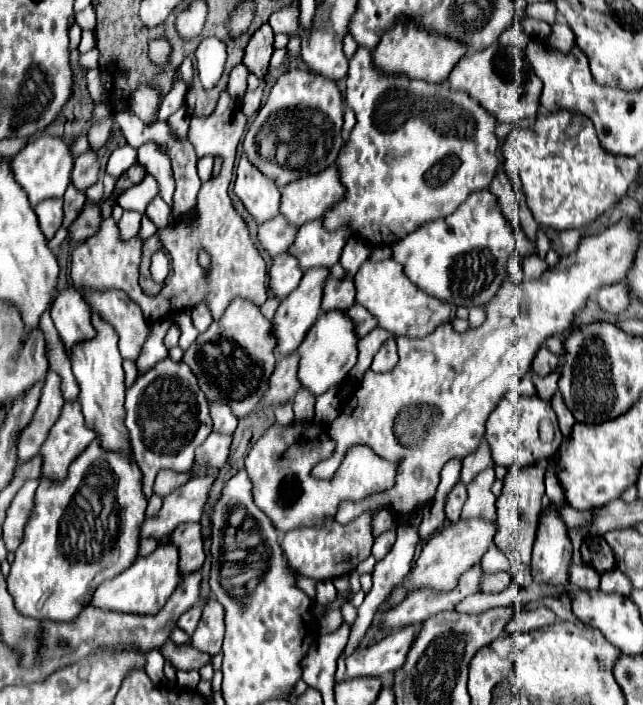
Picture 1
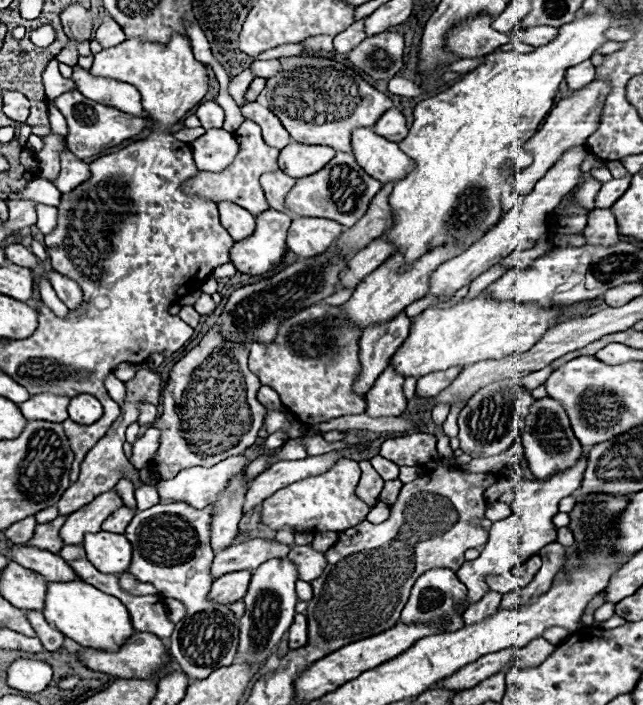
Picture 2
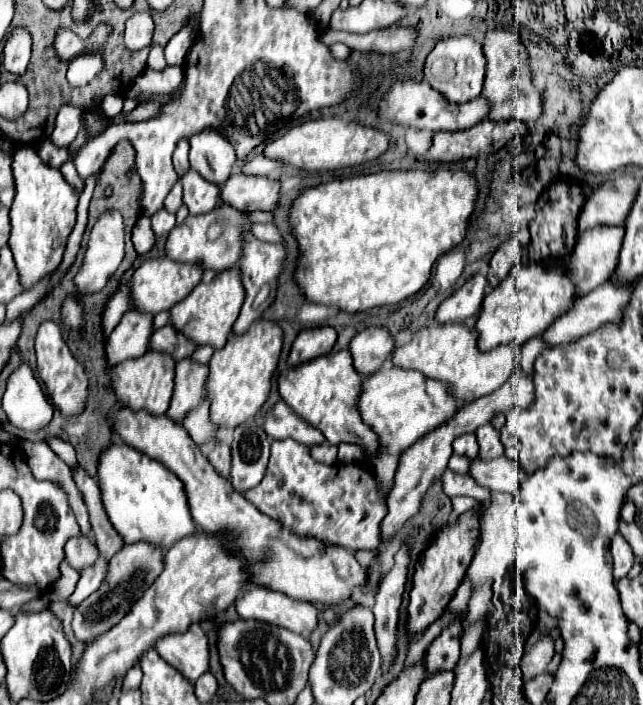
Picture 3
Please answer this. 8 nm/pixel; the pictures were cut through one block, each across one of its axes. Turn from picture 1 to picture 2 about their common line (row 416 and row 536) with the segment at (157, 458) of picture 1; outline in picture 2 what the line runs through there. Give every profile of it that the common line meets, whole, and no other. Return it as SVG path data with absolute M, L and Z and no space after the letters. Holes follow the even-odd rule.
M184 502L156 504L136 512L124 532L134 548L132 564L126 572L132 572L142 582L154 584L162 596L176 598L186 606L186 616L176 624L170 636L170 654L192 680L204 680L216 668L232 664L238 648L240 620L228 606L214 604L206 598L212 586L210 564L214 558L210 548L212 508L214 504L202 510Z

